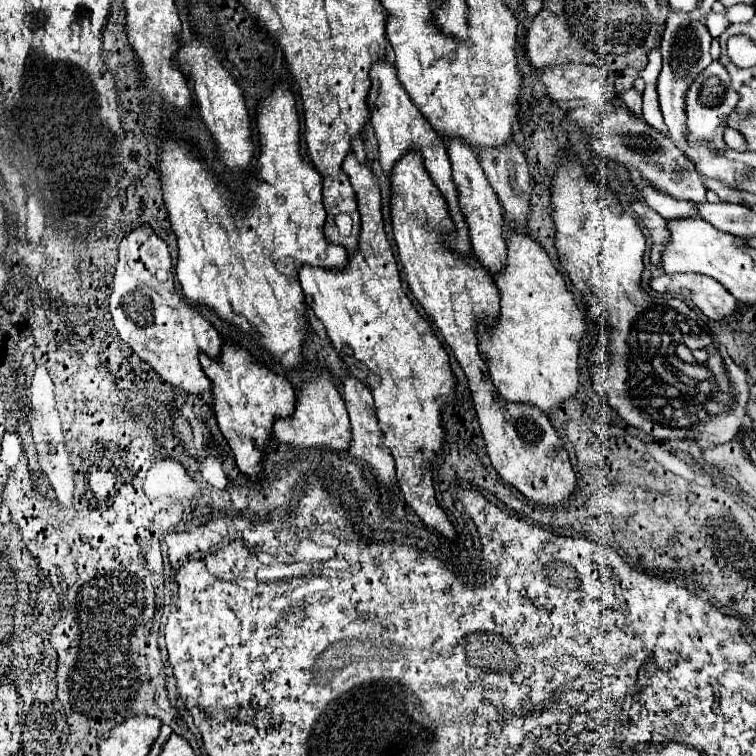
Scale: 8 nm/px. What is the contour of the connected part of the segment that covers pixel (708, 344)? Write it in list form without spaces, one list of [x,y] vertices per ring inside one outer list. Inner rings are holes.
[[[564,161],[556,171],[552,209],[558,259],[568,271],[574,289],[582,293],[587,316],[595,323],[593,328],[600,331],[596,332],[593,349],[588,355],[598,397],[604,397],[628,425],[658,439],[708,439],[712,443],[728,443],[734,439],[746,415],[746,373],[730,359],[726,349],[720,347],[718,337],[684,301],[658,301],[654,295],[640,289],[646,241],[636,219],[626,215],[605,182],[602,185],[590,183],[582,167],[572,161]]]

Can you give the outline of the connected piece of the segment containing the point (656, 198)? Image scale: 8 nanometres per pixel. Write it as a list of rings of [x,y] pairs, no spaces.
[[[634,181],[636,191],[642,195],[642,201],[648,203],[656,213],[660,213],[664,219],[676,219],[676,217],[694,217],[696,205],[690,201],[678,201],[658,189],[654,189],[648,181]]]

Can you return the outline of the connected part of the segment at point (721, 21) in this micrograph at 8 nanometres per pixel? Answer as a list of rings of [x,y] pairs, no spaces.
[[[710,13],[710,15],[708,15],[708,19],[706,19],[706,25],[708,25],[708,29],[710,29],[712,37],[714,37],[714,39],[718,39],[718,37],[722,35],[722,31],[724,31],[730,23],[728,23],[728,19],[724,19],[724,15]]]

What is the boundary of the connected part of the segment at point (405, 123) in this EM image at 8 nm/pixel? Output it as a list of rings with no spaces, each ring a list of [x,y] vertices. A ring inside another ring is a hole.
[[[384,57],[380,59],[380,63],[376,63],[370,69],[370,93],[368,93],[368,109],[370,109],[370,125],[376,131],[376,139],[378,139],[378,149],[380,149],[380,165],[384,169],[384,173],[390,173],[390,169],[394,167],[394,163],[408,151],[408,149],[416,149],[418,153],[422,153],[424,157],[424,165],[426,171],[430,173],[432,181],[436,183],[436,187],[442,191],[442,195],[448,201],[450,207],[450,215],[454,219],[456,225],[456,233],[448,237],[448,247],[454,249],[460,255],[466,255],[472,249],[470,243],[470,235],[468,235],[468,225],[464,221],[464,215],[458,209],[458,193],[456,187],[452,183],[452,175],[450,175],[450,159],[446,153],[446,145],[442,141],[442,137],[434,131],[434,127],[424,119],[424,115],[418,111],[418,107],[410,101],[410,95],[406,93],[406,89],[400,85],[400,81],[396,79],[396,69],[394,65]]]

